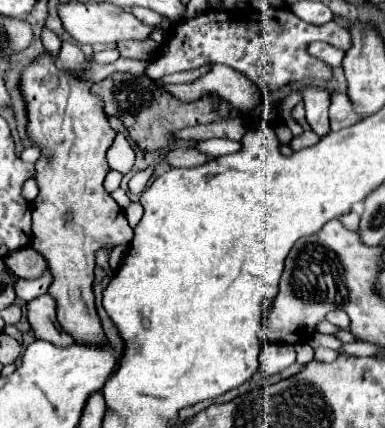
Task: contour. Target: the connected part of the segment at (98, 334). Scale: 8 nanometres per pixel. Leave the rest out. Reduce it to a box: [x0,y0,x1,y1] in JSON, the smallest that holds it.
[22,54,152,344]

